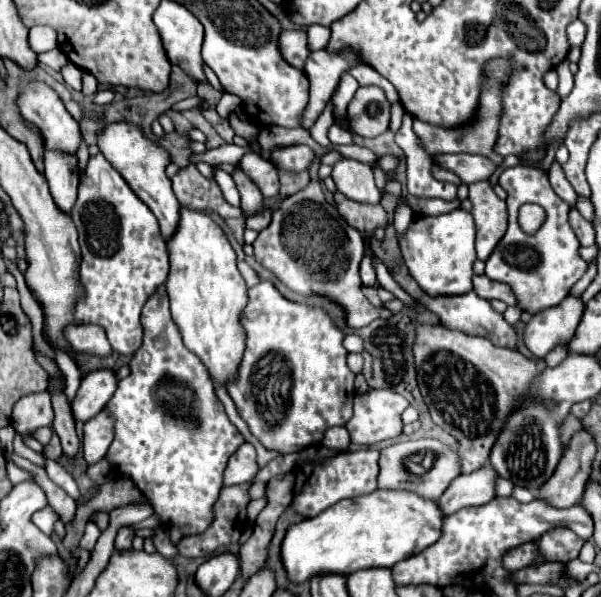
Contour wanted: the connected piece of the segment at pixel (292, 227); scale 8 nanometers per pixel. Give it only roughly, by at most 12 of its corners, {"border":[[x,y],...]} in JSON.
{"border":[[318,179],[272,211],[254,257],[360,329],[393,313],[362,293],[364,237]]}

